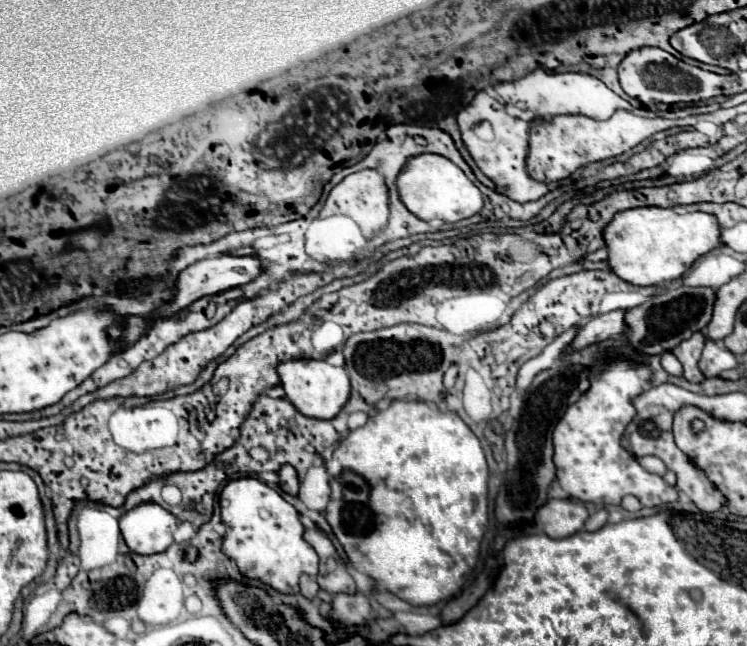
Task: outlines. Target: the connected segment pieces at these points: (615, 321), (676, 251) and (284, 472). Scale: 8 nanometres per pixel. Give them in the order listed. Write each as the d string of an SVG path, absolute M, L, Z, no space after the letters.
M615 310L615 312L607 312L607 314L599 314L591 320L587 320L581 328L579 334L575 338L575 342L567 348L565 354L609 340L609 338L617 338L623 336L627 332L627 324L625 324L625 310Z
M657 206L631 208L615 214L603 230L603 240L607 242L609 268L633 286L657 286L661 282L677 280L697 258L721 244L715 216L703 212L677 214L671 208Z
M285 464L285 466L281 466L281 470L277 474L279 474L279 486L281 486L281 490L287 492L287 494L291 494L291 496L295 496L297 490L299 490L299 480L297 480L295 468L289 466L289 464Z

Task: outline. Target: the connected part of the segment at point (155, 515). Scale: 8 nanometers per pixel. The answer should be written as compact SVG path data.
M143 502L119 518L123 538L137 554L165 552L173 544L177 526L177 516L155 502Z

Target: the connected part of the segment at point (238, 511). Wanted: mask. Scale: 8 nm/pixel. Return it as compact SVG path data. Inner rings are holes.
M245 476L231 480L219 496L221 520L227 526L223 552L237 562L241 574L263 580L279 592L299 592L299 576L317 576L319 556L303 540L303 524L297 510L257 478Z

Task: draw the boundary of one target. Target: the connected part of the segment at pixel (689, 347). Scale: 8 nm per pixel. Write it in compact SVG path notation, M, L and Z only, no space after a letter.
M695 332L689 340L683 340L677 348L673 348L673 354L683 364L685 378L689 382L703 382L705 380L705 376L697 368L697 362L699 362L701 350L703 350L703 344L705 344L705 336L701 332Z

